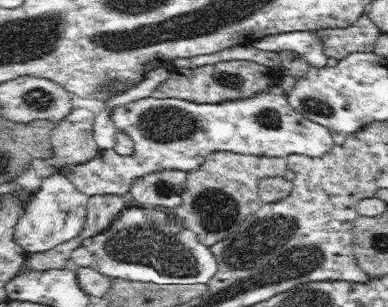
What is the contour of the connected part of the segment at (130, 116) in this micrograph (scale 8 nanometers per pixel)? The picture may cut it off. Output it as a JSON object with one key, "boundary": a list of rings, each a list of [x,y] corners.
{"boundary":[[[271,83],[266,91],[257,91],[236,100],[197,104],[184,99],[155,99],[149,96],[112,108],[109,112],[115,127],[131,136],[134,152],[131,155],[118,155],[114,149],[100,150],[96,159],[60,171],[81,193],[88,196],[111,194],[125,197],[132,181],[139,176],[161,170],[195,170],[204,157],[214,151],[283,158],[291,154],[319,157],[335,145],[327,127],[305,118],[288,105],[283,88],[277,83]]]}

